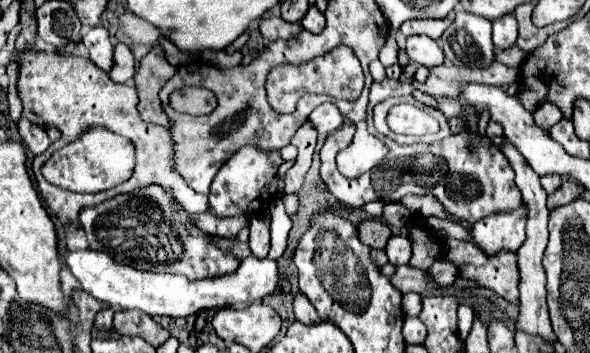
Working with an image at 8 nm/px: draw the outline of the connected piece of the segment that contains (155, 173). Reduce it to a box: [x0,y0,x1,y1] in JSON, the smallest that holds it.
[17,50,207,224]

